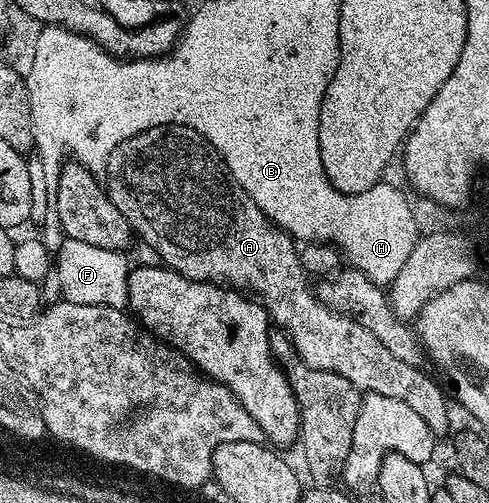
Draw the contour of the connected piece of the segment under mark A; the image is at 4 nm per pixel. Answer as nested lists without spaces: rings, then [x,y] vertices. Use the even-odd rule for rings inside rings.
[[[165,125],[159,128],[158,134],[135,135],[111,151],[106,170],[108,199],[118,205],[118,213],[130,221],[135,234],[144,238],[145,245],[156,251],[160,258],[157,260],[163,266],[185,275],[187,279],[218,283],[241,293],[251,293],[264,304],[269,320],[288,335],[298,359],[305,366],[338,373],[361,393],[373,391],[406,401],[406,405],[410,405],[410,409],[414,409],[426,421],[426,425],[430,425],[433,435],[443,436],[443,431],[448,427],[448,403],[439,385],[427,375],[427,370],[406,365],[406,361],[394,357],[394,353],[390,353],[390,349],[386,349],[386,345],[382,345],[374,333],[358,325],[358,321],[331,311],[316,296],[310,283],[308,287],[310,279],[300,263],[300,251],[292,236],[281,231],[264,216],[258,205],[254,205],[242,185],[232,180],[220,152],[197,131],[189,127]]]

